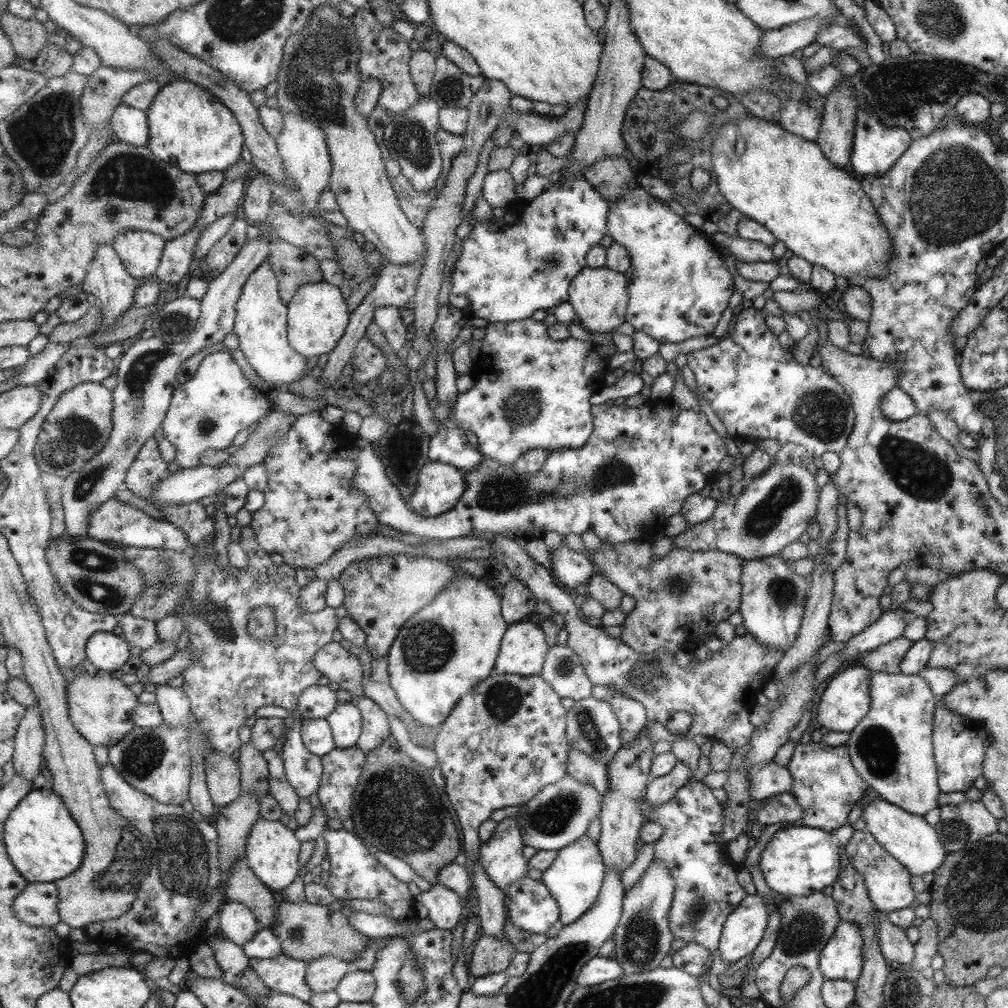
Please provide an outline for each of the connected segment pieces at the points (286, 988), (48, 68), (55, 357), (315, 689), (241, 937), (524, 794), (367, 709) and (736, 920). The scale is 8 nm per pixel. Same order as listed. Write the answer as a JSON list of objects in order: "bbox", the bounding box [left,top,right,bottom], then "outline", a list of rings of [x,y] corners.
[{"bbox":[250,954,314,1003],"outline":[[[285,954],[273,959],[251,959],[250,968],[254,968],[264,983],[272,990],[296,996],[311,1003],[314,989],[306,981],[309,965],[302,960]]]},{"bbox":[33,43,73,79],"outline":[[[48,43],[34,60],[33,70],[44,74],[48,79],[59,78],[72,70],[73,60],[71,53],[63,46]]]},{"bbox":[14,342,71,386],"outline":[[[49,342],[44,349],[33,355],[22,369],[14,374],[14,382],[17,386],[37,386],[43,383],[50,370],[62,359],[62,356],[70,350],[71,342]]]},{"bbox":[297,684,337,719],"outline":[[[317,684],[299,695],[297,709],[303,719],[327,719],[337,705],[335,691],[328,685]]]},{"bbox":[219,901,261,947],"outline":[[[228,901],[219,912],[219,932],[229,941],[243,947],[261,930],[253,911],[237,901]]]},{"bbox":[434,673,570,888],"outline":[[[492,673],[483,682],[479,683],[474,690],[469,691],[466,695],[462,696],[462,699],[458,702],[457,706],[451,711],[451,714],[447,717],[445,723],[439,726],[437,730],[436,743],[434,749],[438,754],[440,760],[440,770],[444,775],[446,781],[446,788],[448,798],[451,799],[452,806],[456,808],[457,818],[460,822],[460,830],[463,840],[463,853],[466,856],[465,866],[469,868],[469,875],[471,875],[471,883],[475,888],[475,876],[473,876],[473,865],[478,862],[480,858],[482,845],[484,842],[480,837],[480,828],[483,823],[492,818],[492,814],[500,808],[507,808],[509,806],[524,806],[530,800],[533,800],[535,796],[539,794],[546,786],[555,784],[560,780],[563,780],[568,775],[569,759],[570,759],[570,743],[566,730],[568,728],[565,706],[561,702],[562,696],[559,696],[558,692],[551,684],[549,684],[543,677],[539,676],[521,676],[521,675],[503,675],[502,673]]]},{"bbox":[354,696,392,753],"outline":[[[366,696],[358,697],[354,701],[361,709],[364,722],[363,732],[357,747],[368,753],[379,748],[385,739],[392,734],[390,715],[379,706],[379,703]]]},{"bbox":[718,894,769,964],"outline":[[[747,894],[723,923],[722,937],[718,941],[722,960],[729,964],[753,953],[768,927],[769,915],[765,910],[765,902],[757,894]]]}]

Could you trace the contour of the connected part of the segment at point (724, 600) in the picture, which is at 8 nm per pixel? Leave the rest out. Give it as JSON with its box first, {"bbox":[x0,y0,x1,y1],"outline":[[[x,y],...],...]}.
{"bbox":[589,541,742,654],"outline":[[[629,541],[621,544],[602,543],[600,551],[589,552],[589,558],[593,558],[594,564],[599,567],[601,574],[612,580],[625,594],[635,598],[633,611],[629,613],[623,622],[623,642],[630,644],[636,651],[651,654],[665,649],[672,652],[677,650],[679,638],[681,644],[691,638],[697,638],[697,642],[703,642],[713,628],[725,620],[729,614],[738,612],[741,604],[742,590],[742,557],[731,553],[707,550],[705,552],[691,552],[686,549],[671,549],[665,556],[650,563],[650,541]]]}

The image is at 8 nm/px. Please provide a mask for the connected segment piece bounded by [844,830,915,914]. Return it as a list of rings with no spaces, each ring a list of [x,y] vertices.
[[[865,830],[853,831],[848,843],[844,846],[845,854],[849,865],[855,869],[855,872],[866,882],[866,888],[869,890],[871,902],[874,902],[874,910],[879,913],[887,914],[889,912],[901,911],[911,904],[913,896],[913,886],[909,886],[909,871],[900,861],[895,860]]]

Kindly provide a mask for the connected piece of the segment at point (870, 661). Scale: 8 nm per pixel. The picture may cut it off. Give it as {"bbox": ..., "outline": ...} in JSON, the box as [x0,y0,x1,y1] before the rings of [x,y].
{"bbox":[861,636,912,675],"outline":[[[903,636],[894,638],[870,650],[865,657],[861,656],[861,664],[871,672],[897,675],[899,664],[912,643]]]}

